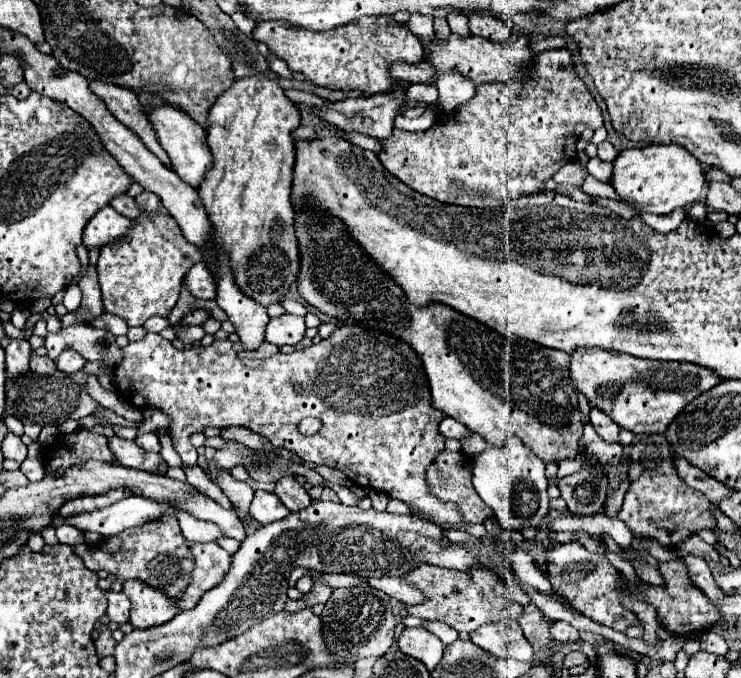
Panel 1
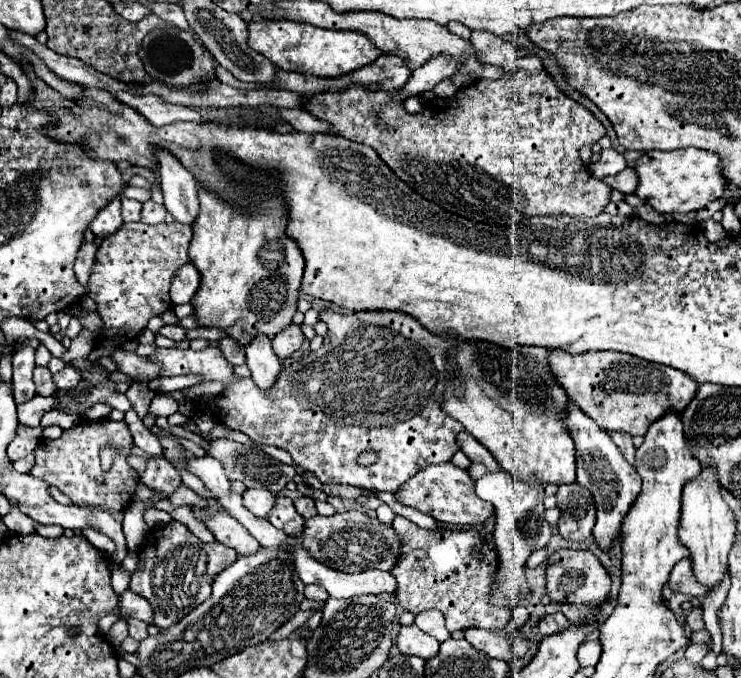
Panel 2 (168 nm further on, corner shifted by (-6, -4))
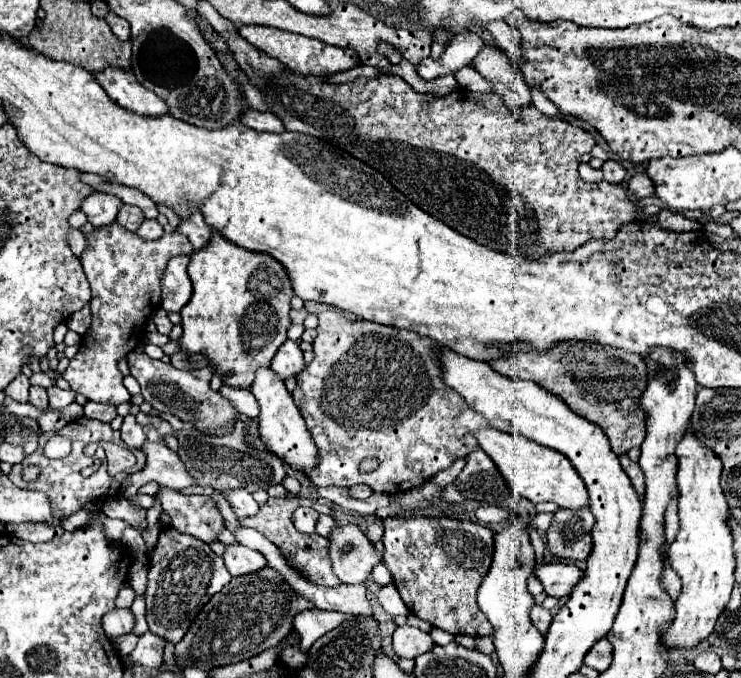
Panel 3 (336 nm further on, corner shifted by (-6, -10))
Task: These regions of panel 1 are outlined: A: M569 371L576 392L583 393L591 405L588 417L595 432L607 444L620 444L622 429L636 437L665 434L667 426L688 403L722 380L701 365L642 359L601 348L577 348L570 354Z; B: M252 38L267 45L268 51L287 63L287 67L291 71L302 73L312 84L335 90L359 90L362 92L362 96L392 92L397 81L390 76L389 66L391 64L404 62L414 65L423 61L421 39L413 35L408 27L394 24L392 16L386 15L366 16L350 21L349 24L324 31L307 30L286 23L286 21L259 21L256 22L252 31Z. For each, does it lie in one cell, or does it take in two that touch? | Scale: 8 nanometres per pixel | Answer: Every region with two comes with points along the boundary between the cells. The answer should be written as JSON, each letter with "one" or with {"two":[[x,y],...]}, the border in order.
{"A":{"two":[[592,408],[595,406],[601,410],[621,429]]},"B":"one"}

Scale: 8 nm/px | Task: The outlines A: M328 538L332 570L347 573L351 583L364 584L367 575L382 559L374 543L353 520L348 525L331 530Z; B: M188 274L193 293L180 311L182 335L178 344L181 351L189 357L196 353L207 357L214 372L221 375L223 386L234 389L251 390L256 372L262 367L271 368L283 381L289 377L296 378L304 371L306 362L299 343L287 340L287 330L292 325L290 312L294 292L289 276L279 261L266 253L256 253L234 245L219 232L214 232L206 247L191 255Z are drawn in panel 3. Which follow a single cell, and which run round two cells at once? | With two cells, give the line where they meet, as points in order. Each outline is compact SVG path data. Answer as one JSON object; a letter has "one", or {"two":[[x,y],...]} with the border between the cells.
{"A":"one","B":{"two":[[286,339],[272,357],[270,367]]}}

